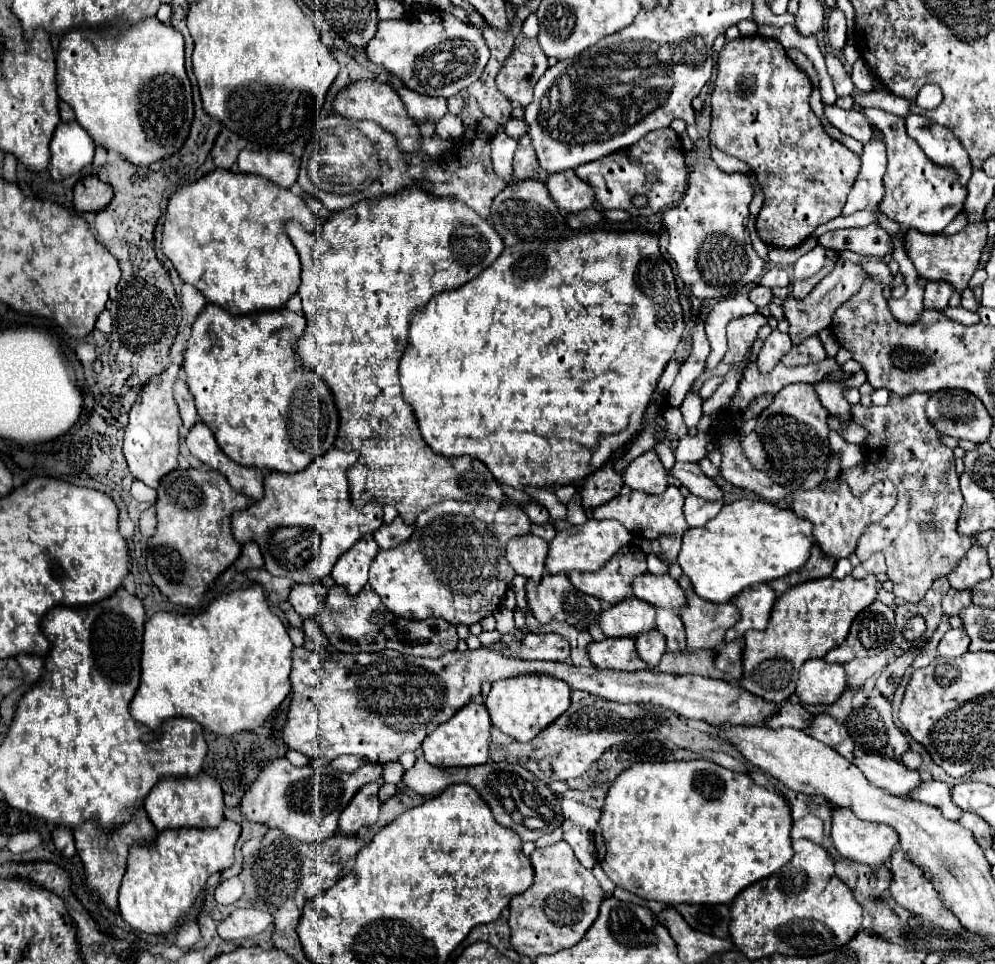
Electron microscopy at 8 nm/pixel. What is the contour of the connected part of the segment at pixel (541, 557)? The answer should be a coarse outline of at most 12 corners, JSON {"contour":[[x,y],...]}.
{"contour":[[532,533],[510,539],[506,559],[516,575],[540,583],[548,543]]}

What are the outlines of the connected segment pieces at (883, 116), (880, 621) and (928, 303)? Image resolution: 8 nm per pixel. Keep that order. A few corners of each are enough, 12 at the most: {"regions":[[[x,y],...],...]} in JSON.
{"regions":[[[864,109],[888,147],[880,211],[940,233],[966,199],[904,121]],[[880,601],[858,613],[828,663],[872,657],[894,637],[894,611]],[[928,281],[924,307],[944,313],[952,295],[950,283]]]}

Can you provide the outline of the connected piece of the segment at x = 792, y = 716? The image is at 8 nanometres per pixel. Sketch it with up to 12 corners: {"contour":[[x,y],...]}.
{"contour":[[778,703],[778,715],[770,717],[770,729],[792,727],[804,731],[812,713],[800,703]]}

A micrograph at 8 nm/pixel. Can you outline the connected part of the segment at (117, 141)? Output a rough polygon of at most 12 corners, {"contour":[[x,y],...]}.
{"contour":[[148,17],[70,31],[60,99],[148,167],[188,139],[184,37]]}

